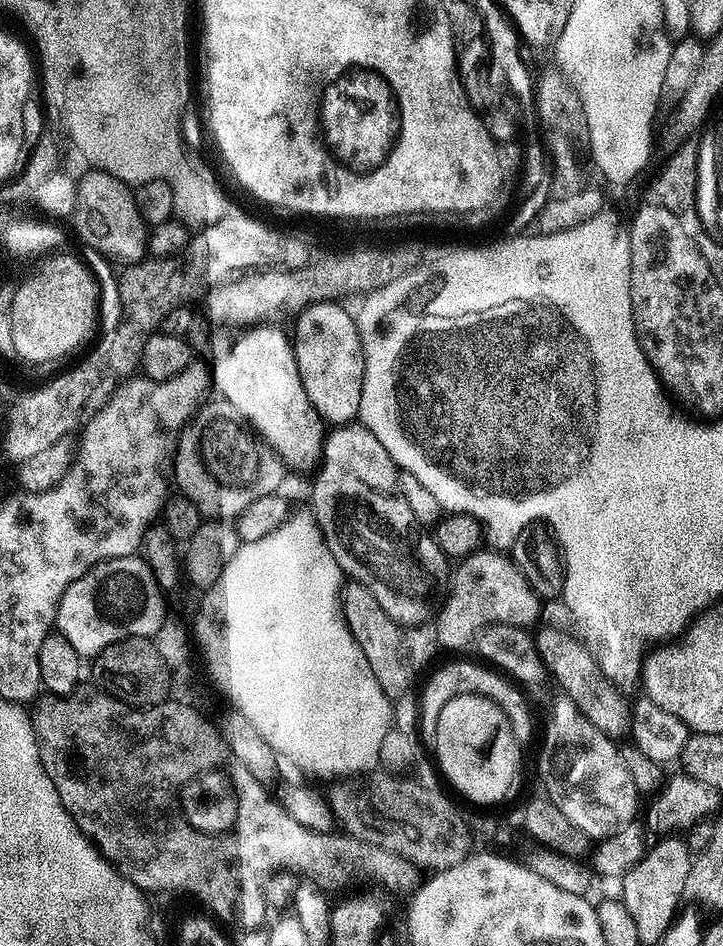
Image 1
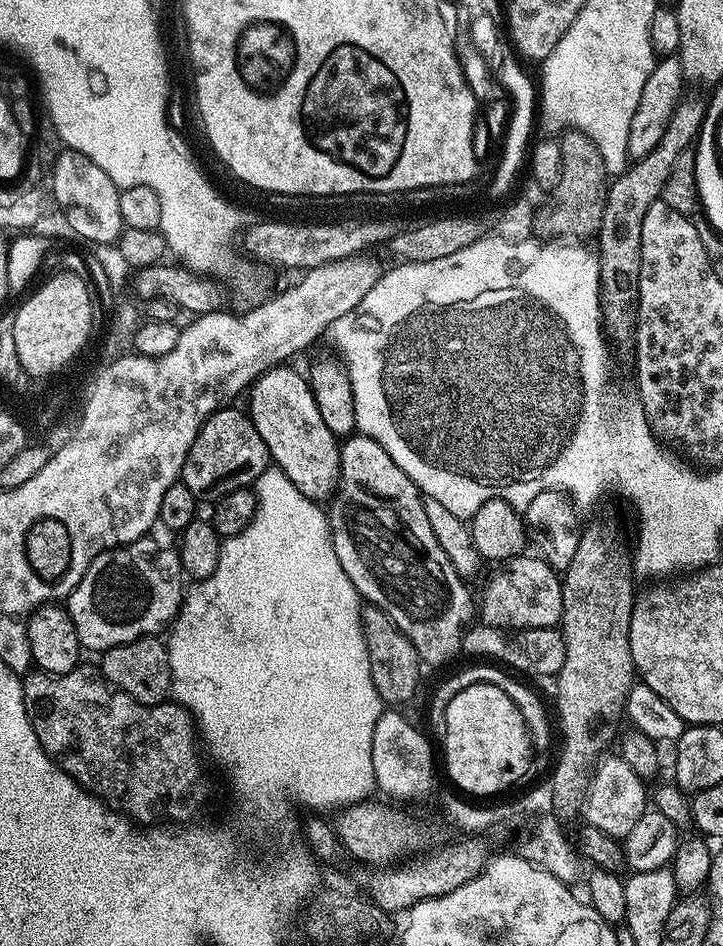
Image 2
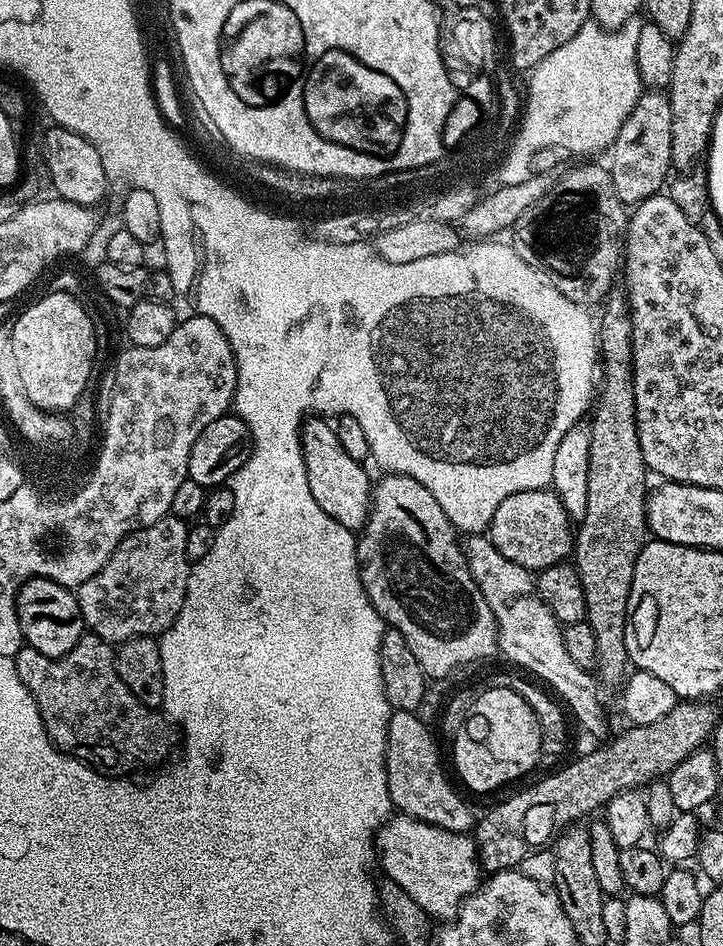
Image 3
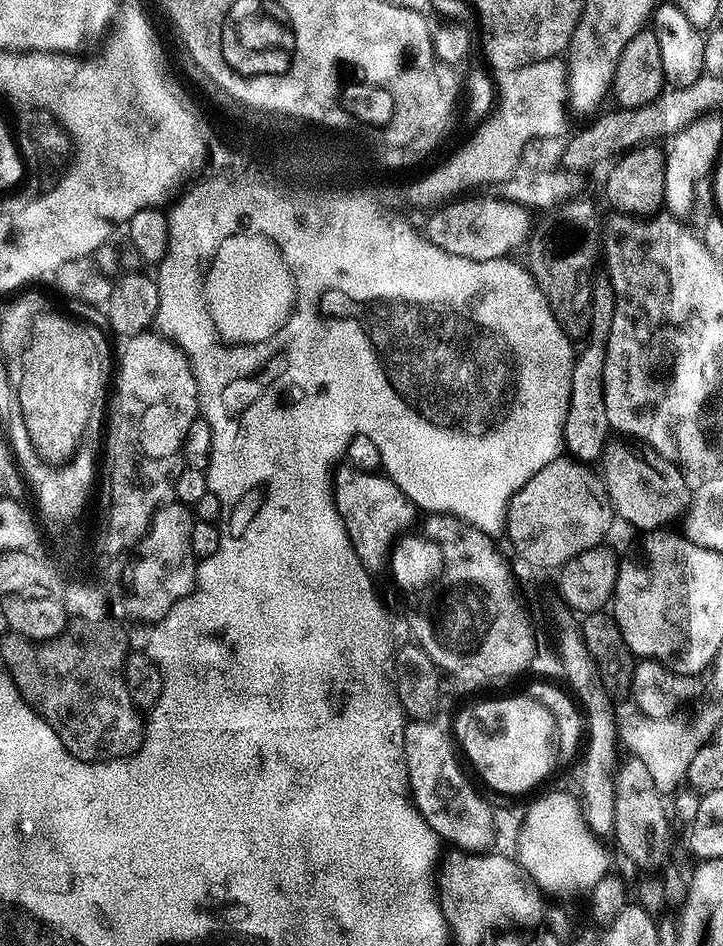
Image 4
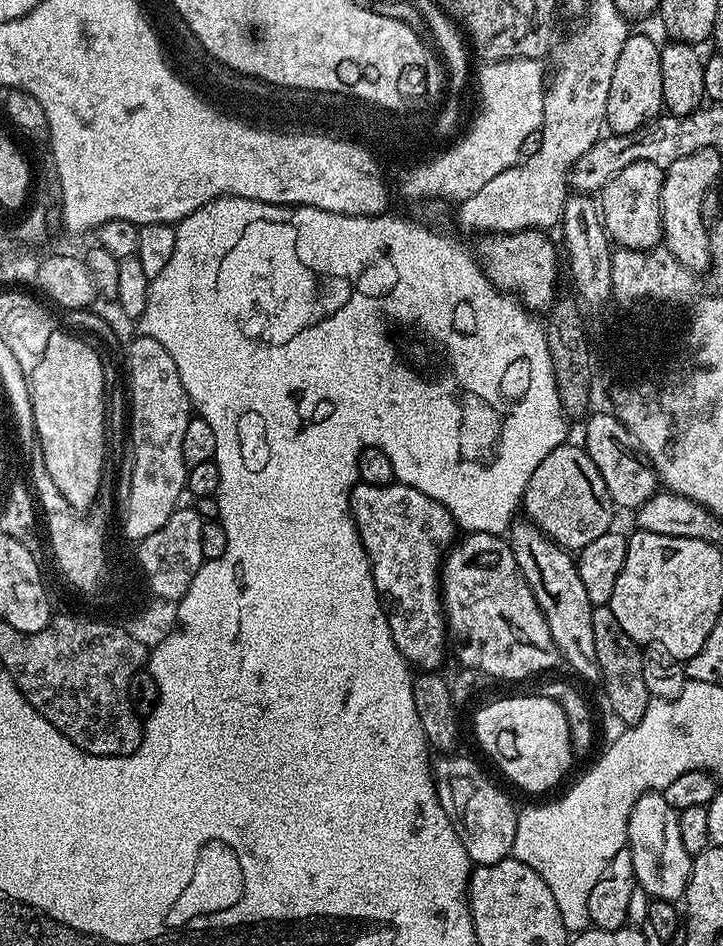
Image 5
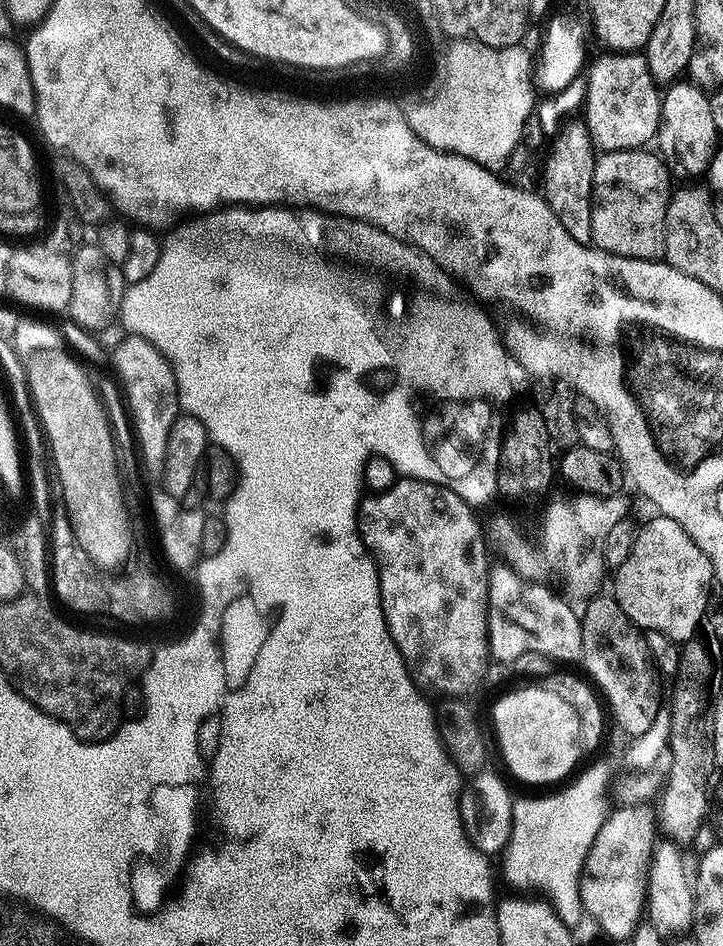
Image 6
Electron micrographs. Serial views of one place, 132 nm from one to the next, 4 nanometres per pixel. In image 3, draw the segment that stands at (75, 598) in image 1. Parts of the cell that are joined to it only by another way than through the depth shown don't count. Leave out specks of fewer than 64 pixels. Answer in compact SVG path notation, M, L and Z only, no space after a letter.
M171 514L163 516L149 528L136 529L124 537L114 554L107 560L106 566L80 586L77 593L80 613L83 615L85 627L93 635L100 636L111 644L117 644L129 640L130 637L163 635L163 632L173 624L185 600L192 565L186 555L188 529L187 521Z

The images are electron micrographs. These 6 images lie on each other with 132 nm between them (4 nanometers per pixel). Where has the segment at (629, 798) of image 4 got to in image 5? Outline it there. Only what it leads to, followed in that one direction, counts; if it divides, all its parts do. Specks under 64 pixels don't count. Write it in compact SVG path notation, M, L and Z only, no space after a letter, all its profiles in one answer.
M663 791L643 792L634 802L628 819L626 850L632 859L636 883L652 900L679 901L687 893L688 878L692 875L693 857L682 846L682 833L678 831L677 809L666 802Z

